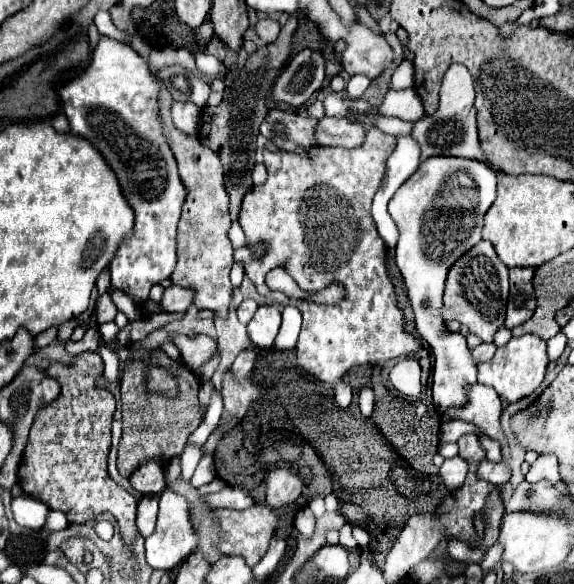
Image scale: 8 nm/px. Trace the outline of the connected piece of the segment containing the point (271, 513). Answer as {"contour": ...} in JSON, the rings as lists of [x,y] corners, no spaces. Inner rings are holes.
{"contour":[[[257,504],[253,508],[247,510],[219,510],[219,522],[221,522],[221,530],[223,530],[223,540],[221,540],[221,552],[223,554],[233,554],[233,556],[243,556],[247,560],[249,566],[255,566],[263,554],[267,552],[269,540],[275,534],[277,526],[281,522],[287,522],[291,516],[291,512],[285,514],[277,514],[275,510],[271,510],[269,506]]]}

